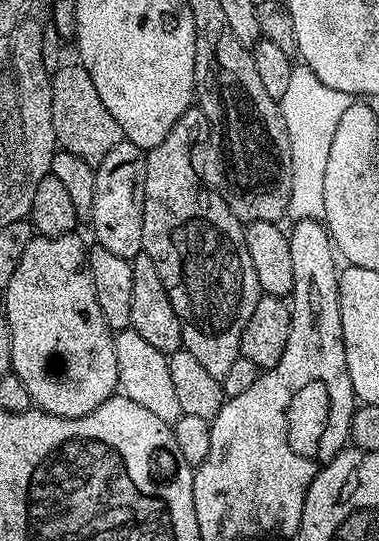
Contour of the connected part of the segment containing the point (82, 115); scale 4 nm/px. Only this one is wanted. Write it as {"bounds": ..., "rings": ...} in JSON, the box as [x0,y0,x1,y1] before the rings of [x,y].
{"bounds":[50,63,124,166],"rings":[[[80,63],[62,65],[58,70],[53,70],[50,78],[52,87],[52,127],[54,140],[65,152],[84,159],[84,163],[97,166],[124,140],[120,123],[112,119],[108,107],[104,107],[96,86],[92,84],[92,75]]]}

